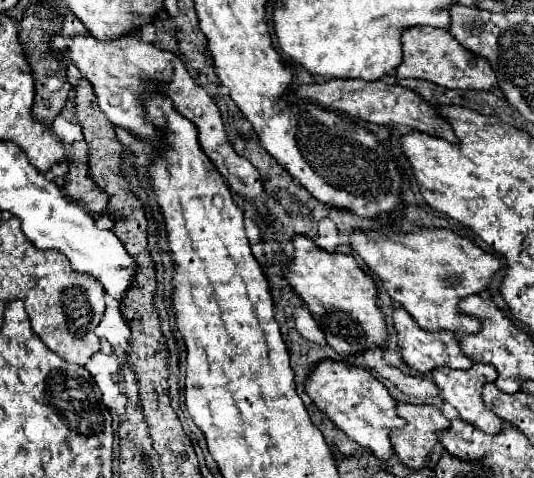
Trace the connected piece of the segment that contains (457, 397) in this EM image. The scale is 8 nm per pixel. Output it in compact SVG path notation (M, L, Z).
M473 364L471 370L451 370L451 368L439 368L435 372L431 372L431 378L433 382L437 384L439 392L441 392L441 398L445 402L449 402L451 406L455 406L455 410L459 412L459 416L473 424L475 428L487 432L487 434L497 434L499 430L503 430L505 422L495 416L485 404L483 404L483 386L487 382L495 382L497 380L497 370L491 366L491 364Z

